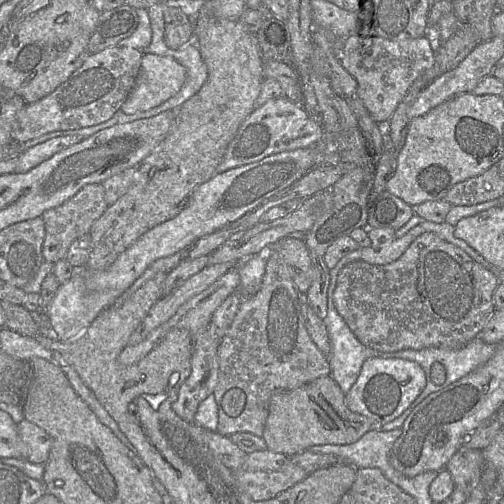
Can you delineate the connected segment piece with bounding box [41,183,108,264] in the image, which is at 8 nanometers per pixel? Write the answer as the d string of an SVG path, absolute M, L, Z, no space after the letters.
M101 183L87 184L63 204L47 210L41 215L45 224L45 238L42 246L44 261L56 263L64 260L74 240L88 234L93 223L107 209L105 190Z

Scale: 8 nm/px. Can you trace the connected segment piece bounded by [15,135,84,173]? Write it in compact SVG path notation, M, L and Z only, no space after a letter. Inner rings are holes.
M78 135L58 136L35 146L25 148L18 156L15 172L28 172L54 154L73 144L81 142L83 139L83 137Z

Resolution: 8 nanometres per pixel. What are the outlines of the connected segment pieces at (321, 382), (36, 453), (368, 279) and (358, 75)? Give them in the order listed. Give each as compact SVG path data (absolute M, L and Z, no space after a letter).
M329 374L297 389L274 393L262 438L266 449L292 456L312 445L354 443L371 429L374 423L369 418L348 409L344 393Z
M26 419L17 424L17 430L28 448L26 460L36 464L45 464L52 445L52 440L47 432Z
M426 232L392 263L373 265L355 261L345 265L338 274L333 300L356 338L371 349L381 352L429 347L459 349L479 336L493 314L496 309L493 294L499 283L497 273L476 262L459 247Z
M353 29L342 41L339 61L357 81L357 95L377 123L390 120L413 82L432 67L436 52L426 36L384 39Z

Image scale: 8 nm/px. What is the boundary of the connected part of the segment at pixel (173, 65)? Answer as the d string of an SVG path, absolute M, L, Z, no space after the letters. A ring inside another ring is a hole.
M143 53L134 86L120 109L134 114L156 107L174 96L185 78L185 68L173 57Z

